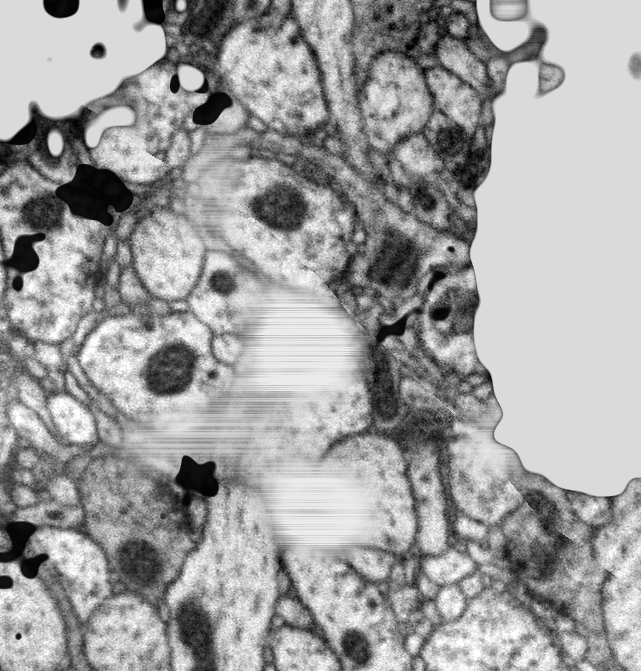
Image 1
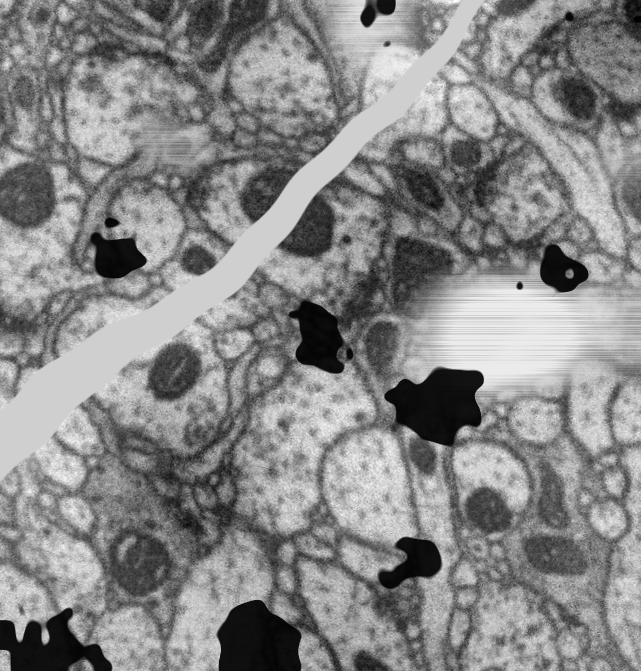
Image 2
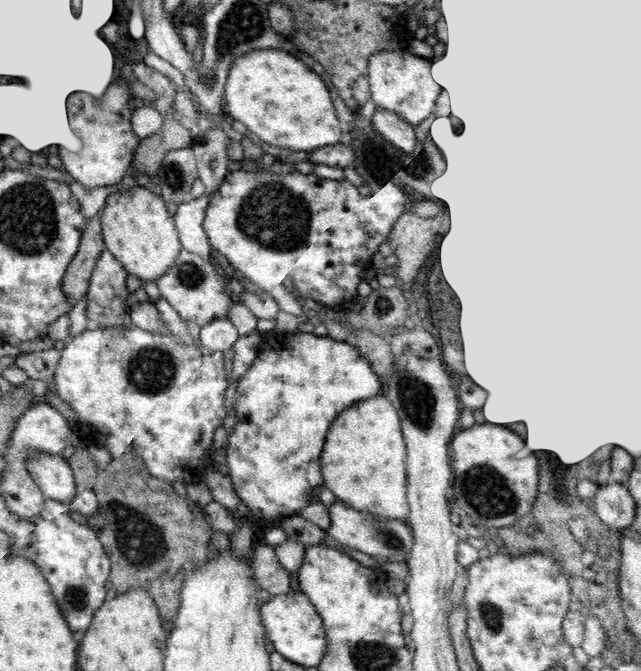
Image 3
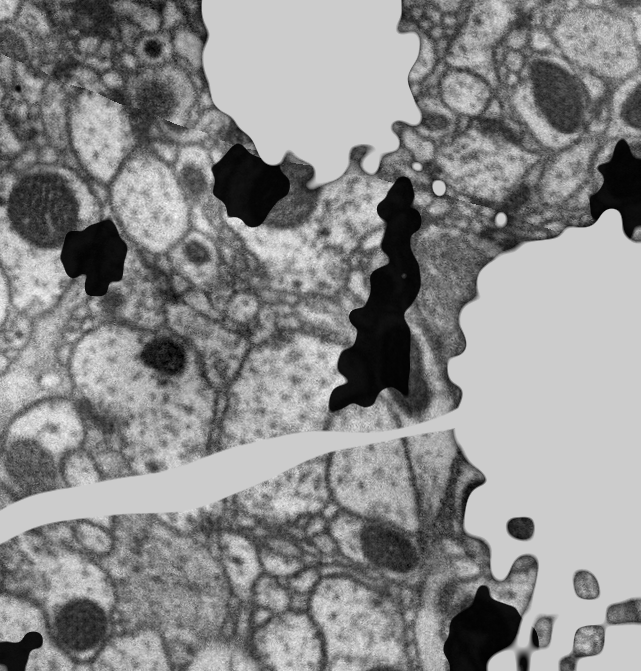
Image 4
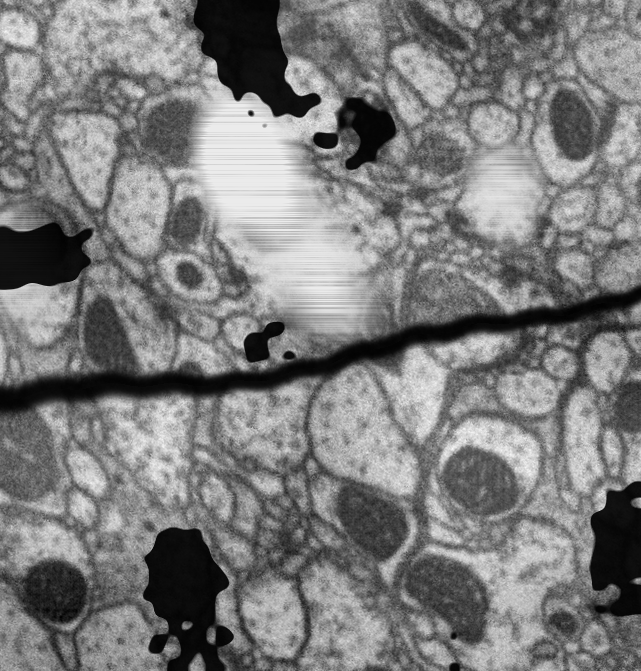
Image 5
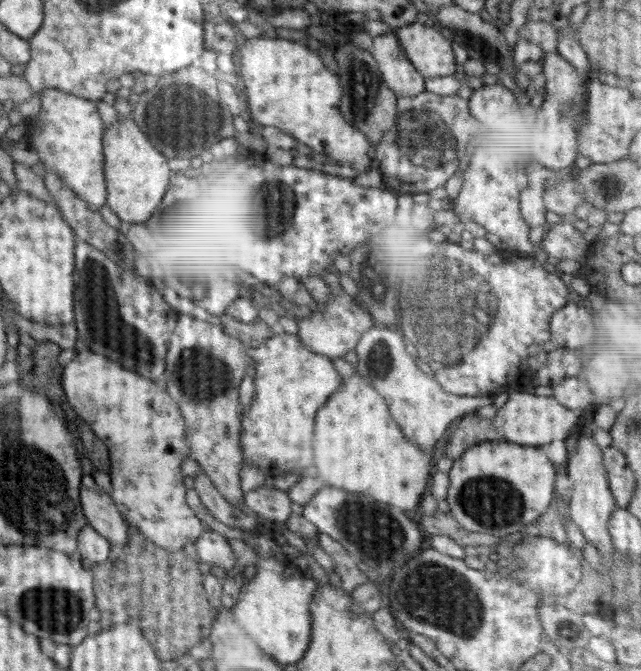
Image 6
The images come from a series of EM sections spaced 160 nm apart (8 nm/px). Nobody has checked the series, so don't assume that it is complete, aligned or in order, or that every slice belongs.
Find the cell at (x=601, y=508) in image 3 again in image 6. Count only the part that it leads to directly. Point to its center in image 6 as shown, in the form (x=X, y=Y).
(x=626, y=534)

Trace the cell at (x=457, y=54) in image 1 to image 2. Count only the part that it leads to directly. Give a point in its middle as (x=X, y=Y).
(x=574, y=158)

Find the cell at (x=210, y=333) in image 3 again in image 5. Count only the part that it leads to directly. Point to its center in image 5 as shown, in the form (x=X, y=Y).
(x=241, y=332)

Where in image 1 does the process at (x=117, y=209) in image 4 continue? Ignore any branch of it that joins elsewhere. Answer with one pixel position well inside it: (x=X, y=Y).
(x=167, y=255)

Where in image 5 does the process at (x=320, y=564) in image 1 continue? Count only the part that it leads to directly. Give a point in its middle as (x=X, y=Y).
(x=349, y=663)

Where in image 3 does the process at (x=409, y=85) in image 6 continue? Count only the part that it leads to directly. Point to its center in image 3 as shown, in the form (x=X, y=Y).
(x=394, y=130)

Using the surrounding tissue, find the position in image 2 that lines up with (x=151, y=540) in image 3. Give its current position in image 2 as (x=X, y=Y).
(x=151, y=559)

